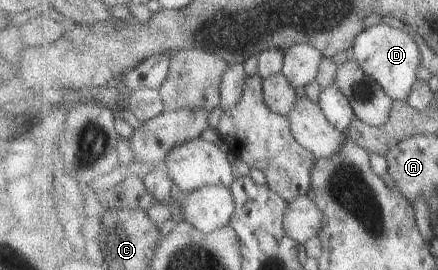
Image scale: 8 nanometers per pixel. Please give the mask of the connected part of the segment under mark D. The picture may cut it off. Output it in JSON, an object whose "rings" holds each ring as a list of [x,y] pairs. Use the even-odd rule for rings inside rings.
{"rings":[[[379,22],[362,32],[354,42],[351,58],[358,60],[362,70],[372,76],[394,101],[407,100],[418,82],[418,67],[422,65],[422,54],[412,34]]]}

